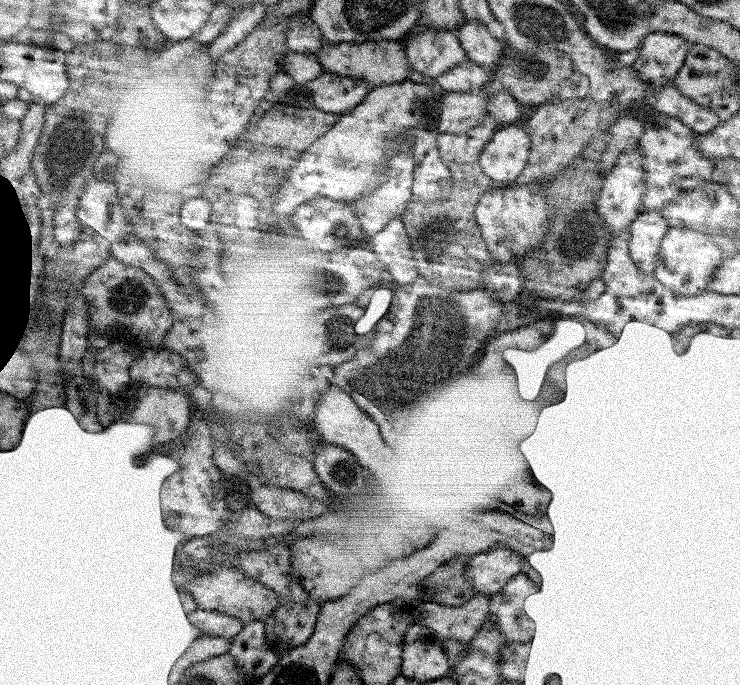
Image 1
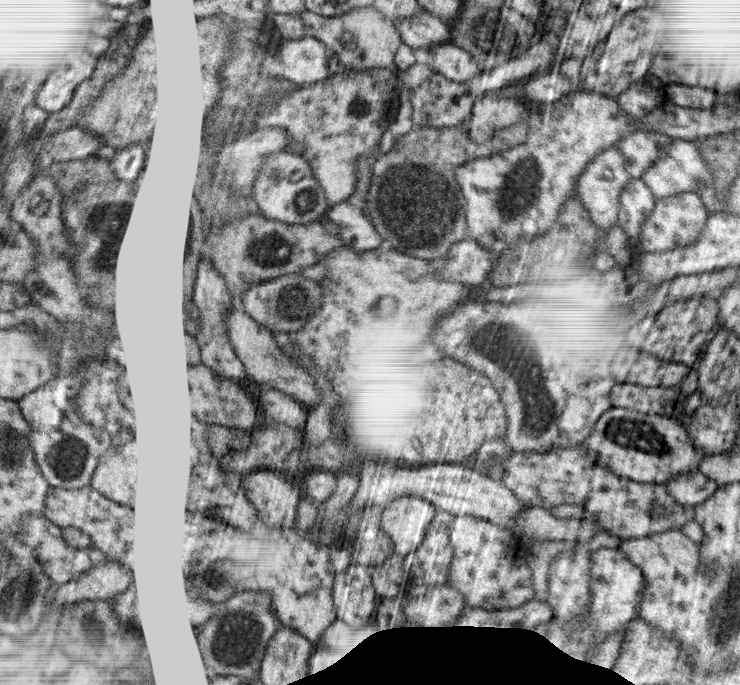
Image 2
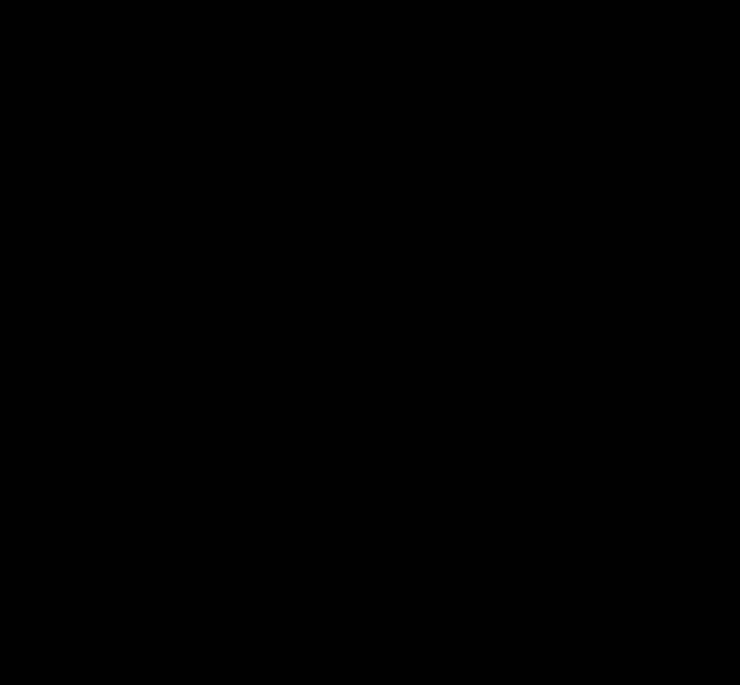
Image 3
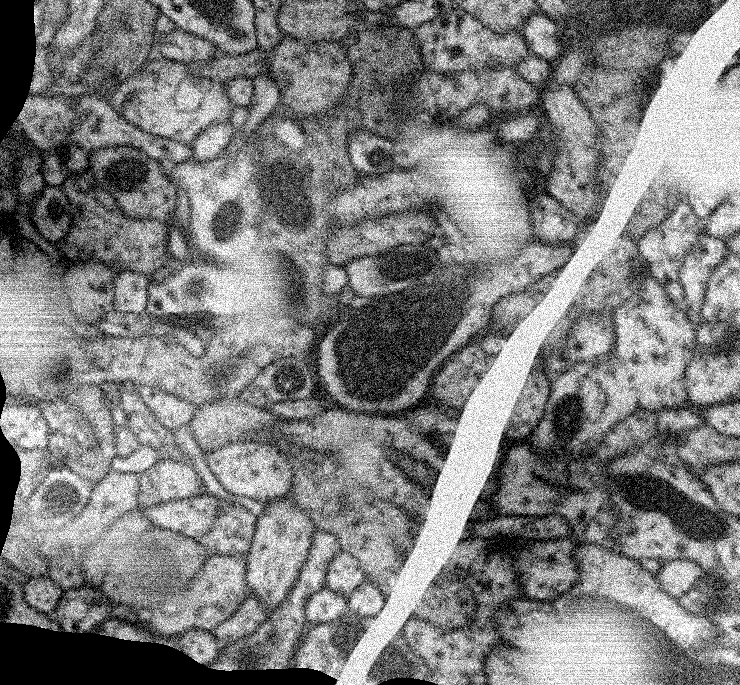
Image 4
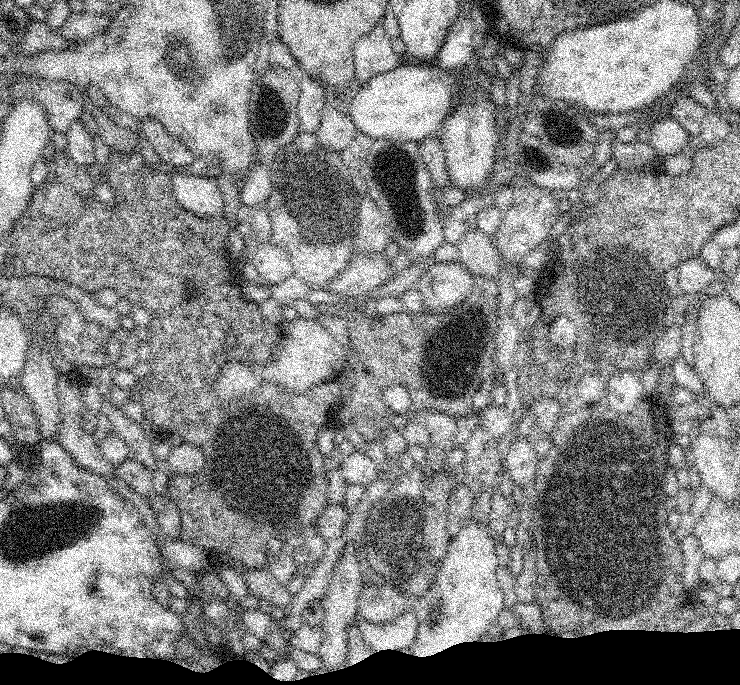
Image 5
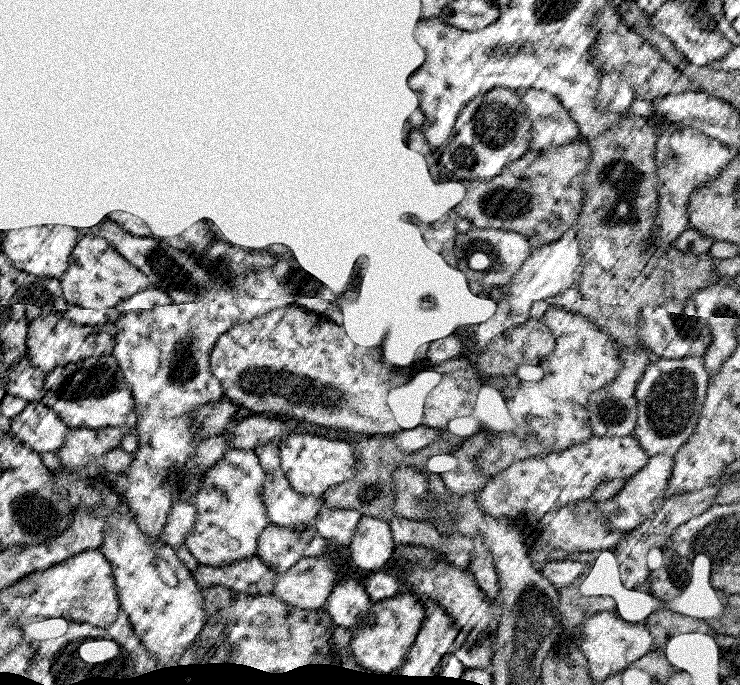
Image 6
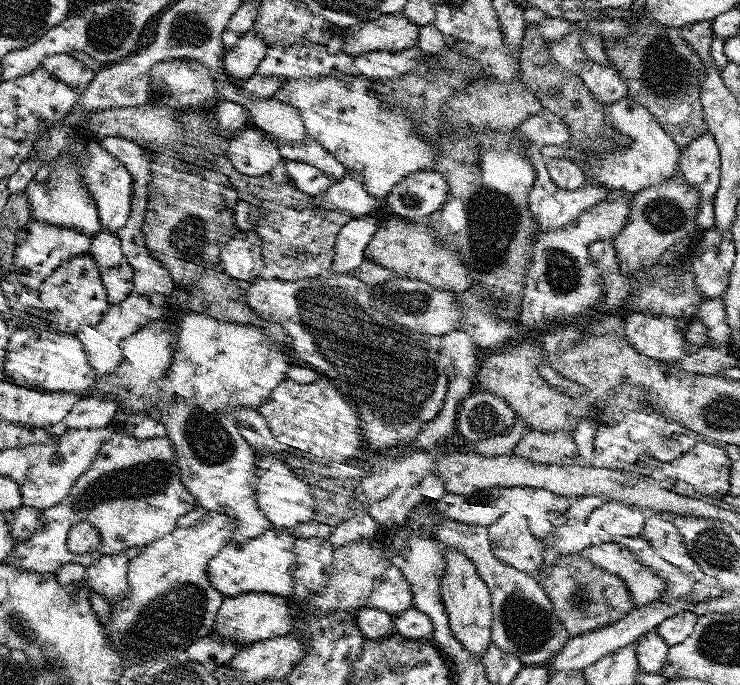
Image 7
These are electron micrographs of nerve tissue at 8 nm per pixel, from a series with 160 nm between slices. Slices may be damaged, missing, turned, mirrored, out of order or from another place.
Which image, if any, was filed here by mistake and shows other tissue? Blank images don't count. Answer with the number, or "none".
5

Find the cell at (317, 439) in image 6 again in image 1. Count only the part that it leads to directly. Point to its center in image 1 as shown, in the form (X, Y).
(491, 573)

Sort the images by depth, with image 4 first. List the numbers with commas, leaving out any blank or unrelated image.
4, 7, 1, 2, 6

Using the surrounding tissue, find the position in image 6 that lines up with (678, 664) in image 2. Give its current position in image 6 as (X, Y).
(66, 607)

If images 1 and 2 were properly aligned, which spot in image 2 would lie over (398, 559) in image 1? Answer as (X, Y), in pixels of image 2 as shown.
(331, 503)

